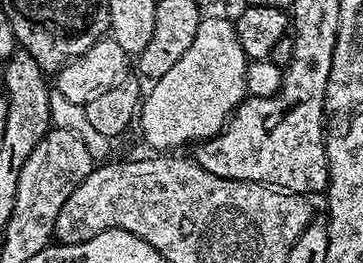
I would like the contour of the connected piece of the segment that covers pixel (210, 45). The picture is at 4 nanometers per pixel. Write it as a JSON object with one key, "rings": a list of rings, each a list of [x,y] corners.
{"rings":[[[203,16],[194,33],[193,44],[186,49],[186,53],[178,59],[177,64],[155,80],[152,89],[145,94],[138,112],[138,123],[145,141],[154,148],[154,151],[172,151],[188,142],[203,142],[211,139],[226,124],[228,116],[235,111],[238,104],[247,98],[246,69],[249,59],[245,57],[238,40],[235,22],[224,17]]]}

